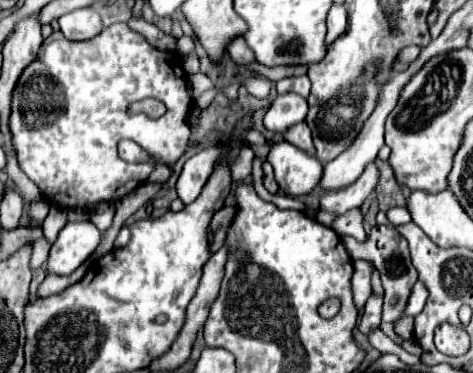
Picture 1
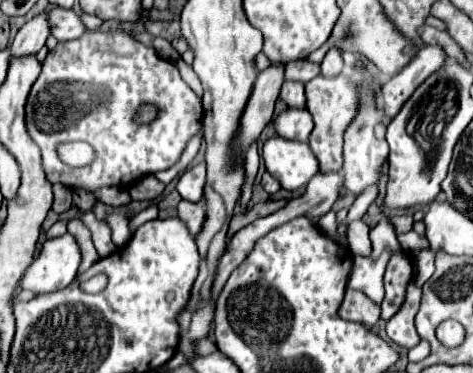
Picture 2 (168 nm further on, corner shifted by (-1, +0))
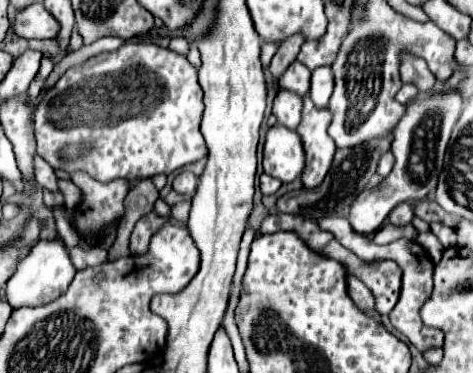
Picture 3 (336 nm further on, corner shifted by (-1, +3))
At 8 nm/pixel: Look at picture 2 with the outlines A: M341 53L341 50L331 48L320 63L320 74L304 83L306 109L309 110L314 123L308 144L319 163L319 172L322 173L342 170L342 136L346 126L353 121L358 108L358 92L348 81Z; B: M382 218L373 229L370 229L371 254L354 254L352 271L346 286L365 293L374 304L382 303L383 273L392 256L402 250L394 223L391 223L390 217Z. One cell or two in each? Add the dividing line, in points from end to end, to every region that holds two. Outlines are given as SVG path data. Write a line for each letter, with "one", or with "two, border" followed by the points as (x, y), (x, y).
A: two, border (345, 71), (341, 71), (333, 77), (319, 74)
B: one

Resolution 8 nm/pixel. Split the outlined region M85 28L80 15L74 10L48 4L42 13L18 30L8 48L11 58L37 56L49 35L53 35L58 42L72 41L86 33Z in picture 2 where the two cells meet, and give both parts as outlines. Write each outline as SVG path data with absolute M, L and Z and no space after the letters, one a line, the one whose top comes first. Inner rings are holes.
M47 5L39 15L35 15L27 21L16 33L14 41L9 46L11 58L23 58L24 56L37 56L43 46L46 45L50 35L49 22L46 19L46 12L53 10L54 5Z
M55 7L46 12L46 19L49 22L50 35L53 35L58 42L78 39L87 32L80 15L72 9Z

